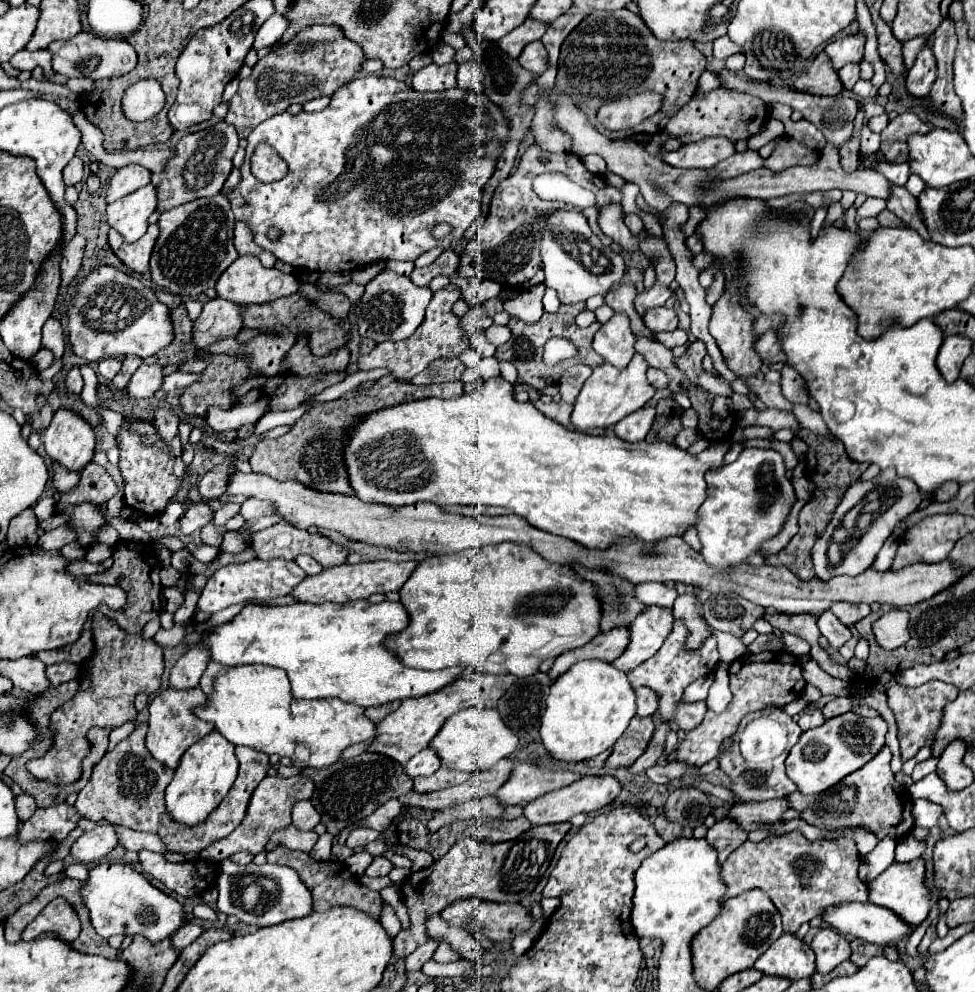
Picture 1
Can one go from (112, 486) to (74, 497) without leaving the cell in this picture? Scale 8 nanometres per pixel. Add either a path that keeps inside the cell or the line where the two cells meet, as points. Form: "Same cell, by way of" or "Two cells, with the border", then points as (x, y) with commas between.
Same cell, by way of (107, 490)

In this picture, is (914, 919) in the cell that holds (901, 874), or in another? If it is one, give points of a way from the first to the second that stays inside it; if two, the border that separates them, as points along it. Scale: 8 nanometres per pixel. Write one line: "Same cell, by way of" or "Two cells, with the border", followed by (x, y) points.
Same cell, by way of (905, 896)

